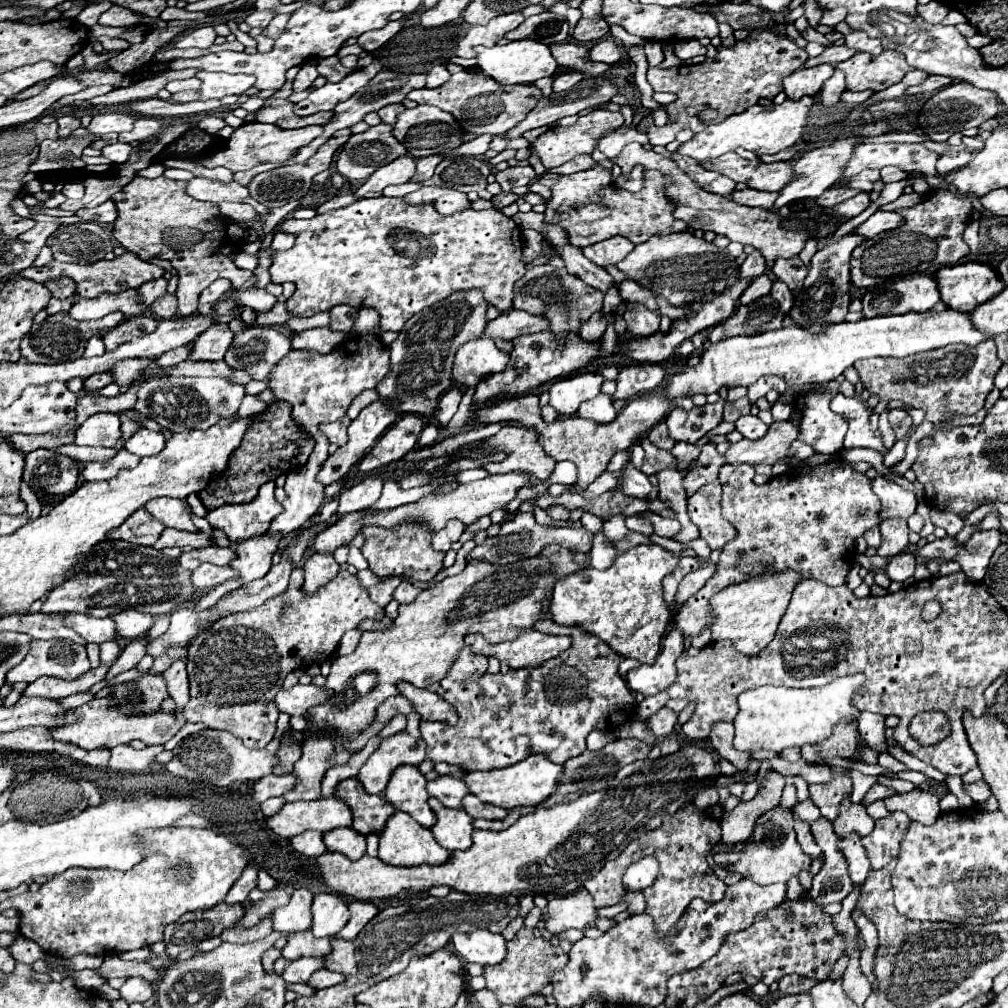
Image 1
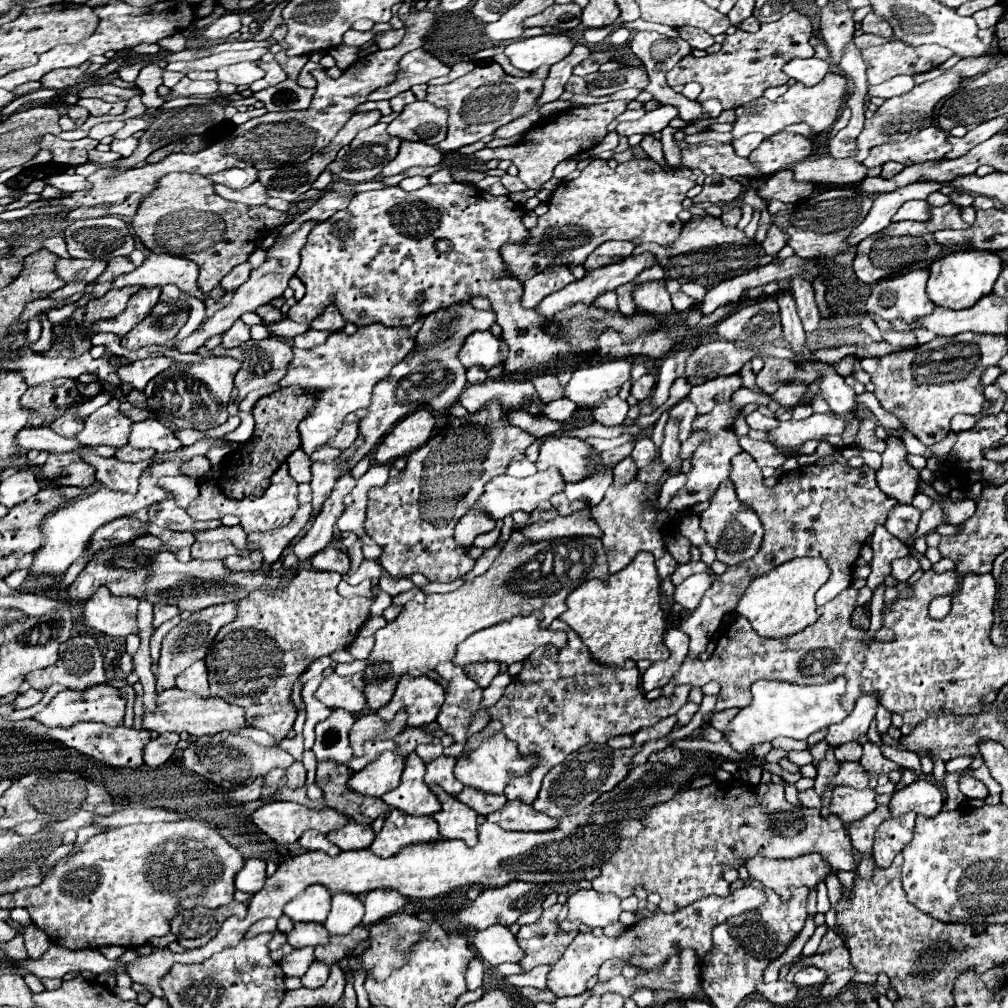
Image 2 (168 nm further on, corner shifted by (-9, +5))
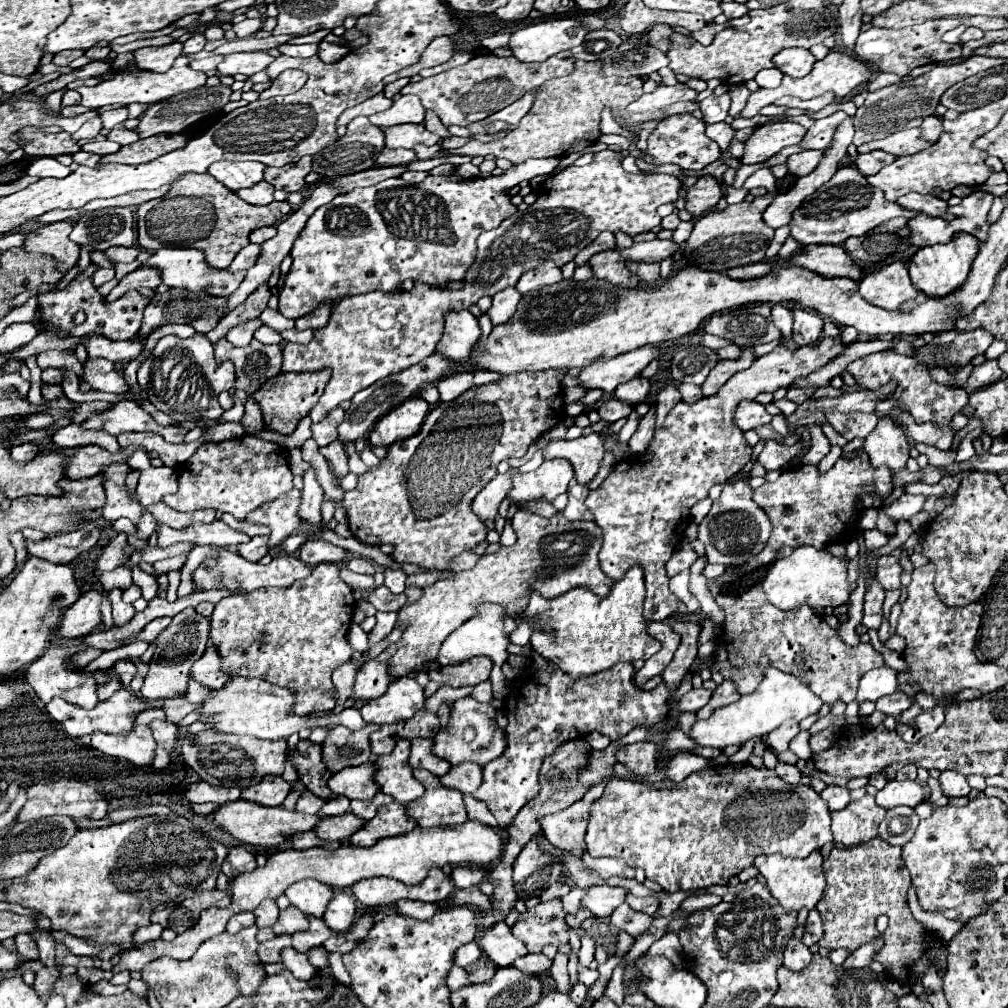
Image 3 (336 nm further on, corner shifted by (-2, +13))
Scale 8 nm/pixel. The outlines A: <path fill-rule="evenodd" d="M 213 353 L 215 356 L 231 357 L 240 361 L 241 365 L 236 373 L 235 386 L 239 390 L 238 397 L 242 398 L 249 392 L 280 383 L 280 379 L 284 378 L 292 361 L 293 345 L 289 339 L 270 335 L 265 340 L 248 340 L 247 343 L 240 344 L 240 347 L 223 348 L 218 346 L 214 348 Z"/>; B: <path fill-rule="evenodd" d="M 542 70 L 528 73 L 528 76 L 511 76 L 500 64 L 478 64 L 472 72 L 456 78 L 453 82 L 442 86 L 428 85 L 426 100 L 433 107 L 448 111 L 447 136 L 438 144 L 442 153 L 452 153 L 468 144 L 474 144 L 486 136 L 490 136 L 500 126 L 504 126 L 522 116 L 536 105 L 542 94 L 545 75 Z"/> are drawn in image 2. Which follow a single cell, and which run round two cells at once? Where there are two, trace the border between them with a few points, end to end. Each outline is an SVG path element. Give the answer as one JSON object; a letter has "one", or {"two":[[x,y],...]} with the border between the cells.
{"A":"one","B":"one"}

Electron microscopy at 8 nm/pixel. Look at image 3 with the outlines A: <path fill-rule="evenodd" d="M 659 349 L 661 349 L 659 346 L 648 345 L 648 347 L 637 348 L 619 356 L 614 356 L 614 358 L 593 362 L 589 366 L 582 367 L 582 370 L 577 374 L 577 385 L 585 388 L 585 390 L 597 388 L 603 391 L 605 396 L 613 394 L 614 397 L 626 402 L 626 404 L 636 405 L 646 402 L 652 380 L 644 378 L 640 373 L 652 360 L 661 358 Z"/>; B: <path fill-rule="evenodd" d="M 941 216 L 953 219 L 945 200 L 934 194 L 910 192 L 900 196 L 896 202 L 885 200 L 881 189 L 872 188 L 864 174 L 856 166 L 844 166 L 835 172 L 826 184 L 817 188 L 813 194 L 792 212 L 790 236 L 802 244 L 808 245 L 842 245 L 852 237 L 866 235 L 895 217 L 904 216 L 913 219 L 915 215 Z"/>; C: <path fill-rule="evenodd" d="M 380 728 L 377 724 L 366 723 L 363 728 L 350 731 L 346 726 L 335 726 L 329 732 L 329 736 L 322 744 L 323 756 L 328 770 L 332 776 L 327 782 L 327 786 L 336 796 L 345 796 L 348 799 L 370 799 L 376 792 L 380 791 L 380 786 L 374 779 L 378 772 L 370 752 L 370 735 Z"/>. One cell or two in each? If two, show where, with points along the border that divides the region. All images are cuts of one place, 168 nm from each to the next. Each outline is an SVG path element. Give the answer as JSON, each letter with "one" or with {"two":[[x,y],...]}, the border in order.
{"A":{"two":[[639,375],[622,382],[613,393]]},"B":{"two":[[895,203],[905,208],[915,214]]},"C":{"two":[[372,759],[370,758],[359,765],[344,767],[332,773]]}}

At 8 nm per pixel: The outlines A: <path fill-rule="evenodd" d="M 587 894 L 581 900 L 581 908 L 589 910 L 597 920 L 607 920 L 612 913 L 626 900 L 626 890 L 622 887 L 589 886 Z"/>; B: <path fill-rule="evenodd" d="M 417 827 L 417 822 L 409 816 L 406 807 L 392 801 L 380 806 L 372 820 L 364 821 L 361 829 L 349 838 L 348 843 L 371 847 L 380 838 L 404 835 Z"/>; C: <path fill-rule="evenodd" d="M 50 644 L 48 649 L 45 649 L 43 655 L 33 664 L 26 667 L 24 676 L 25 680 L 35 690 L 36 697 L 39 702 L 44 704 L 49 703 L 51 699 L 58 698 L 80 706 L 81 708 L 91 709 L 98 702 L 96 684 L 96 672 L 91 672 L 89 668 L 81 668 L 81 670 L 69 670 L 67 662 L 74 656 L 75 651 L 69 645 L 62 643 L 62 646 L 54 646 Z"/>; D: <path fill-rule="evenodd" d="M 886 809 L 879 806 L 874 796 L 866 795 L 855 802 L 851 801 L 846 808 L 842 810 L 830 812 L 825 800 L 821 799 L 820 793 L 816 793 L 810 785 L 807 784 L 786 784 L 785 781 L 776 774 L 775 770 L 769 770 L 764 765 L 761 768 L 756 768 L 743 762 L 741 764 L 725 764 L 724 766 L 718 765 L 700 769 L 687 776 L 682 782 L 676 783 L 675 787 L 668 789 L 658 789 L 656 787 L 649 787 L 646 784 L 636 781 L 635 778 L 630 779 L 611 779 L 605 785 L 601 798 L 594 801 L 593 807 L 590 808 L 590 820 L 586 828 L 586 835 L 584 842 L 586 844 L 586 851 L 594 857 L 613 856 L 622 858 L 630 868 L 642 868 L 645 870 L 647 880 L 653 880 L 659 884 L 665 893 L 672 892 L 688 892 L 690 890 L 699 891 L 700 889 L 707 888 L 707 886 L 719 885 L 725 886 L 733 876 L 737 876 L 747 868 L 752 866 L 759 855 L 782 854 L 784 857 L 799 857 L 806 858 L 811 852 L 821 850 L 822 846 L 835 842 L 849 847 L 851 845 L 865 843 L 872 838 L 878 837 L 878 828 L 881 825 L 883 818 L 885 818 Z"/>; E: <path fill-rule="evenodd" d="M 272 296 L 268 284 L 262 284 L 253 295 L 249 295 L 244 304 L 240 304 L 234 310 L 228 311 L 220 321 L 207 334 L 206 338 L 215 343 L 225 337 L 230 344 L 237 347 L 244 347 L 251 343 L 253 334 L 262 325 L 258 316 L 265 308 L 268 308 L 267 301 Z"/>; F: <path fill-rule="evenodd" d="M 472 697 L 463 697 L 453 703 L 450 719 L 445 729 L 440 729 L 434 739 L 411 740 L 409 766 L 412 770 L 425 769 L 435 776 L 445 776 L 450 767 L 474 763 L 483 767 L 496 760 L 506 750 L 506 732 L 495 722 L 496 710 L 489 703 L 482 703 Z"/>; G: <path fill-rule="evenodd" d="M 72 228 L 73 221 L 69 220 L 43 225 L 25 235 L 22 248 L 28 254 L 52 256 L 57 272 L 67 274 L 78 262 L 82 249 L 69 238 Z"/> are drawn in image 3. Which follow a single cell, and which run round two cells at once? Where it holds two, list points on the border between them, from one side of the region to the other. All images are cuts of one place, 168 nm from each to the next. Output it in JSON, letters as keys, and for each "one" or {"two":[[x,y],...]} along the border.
{"A":"one","B":"one","C":"one","D":{"two":[[831,812],[830,830],[834,840]]},"E":{"two":[[257,318],[249,318],[236,323],[225,336]]},"F":{"two":[[434,739],[432,750],[451,766]]},"G":"one"}

